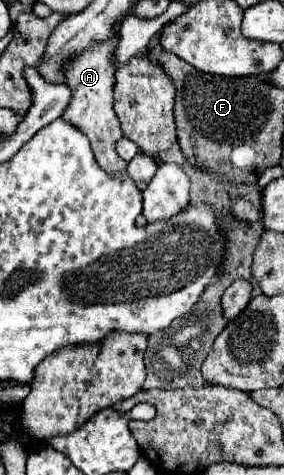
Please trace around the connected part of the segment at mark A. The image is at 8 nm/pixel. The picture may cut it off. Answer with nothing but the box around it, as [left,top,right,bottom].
[62,24,126,170]

